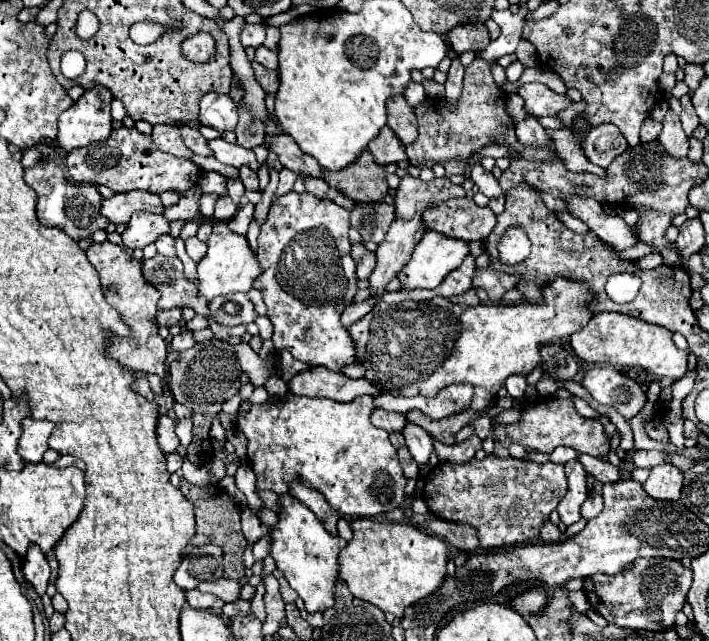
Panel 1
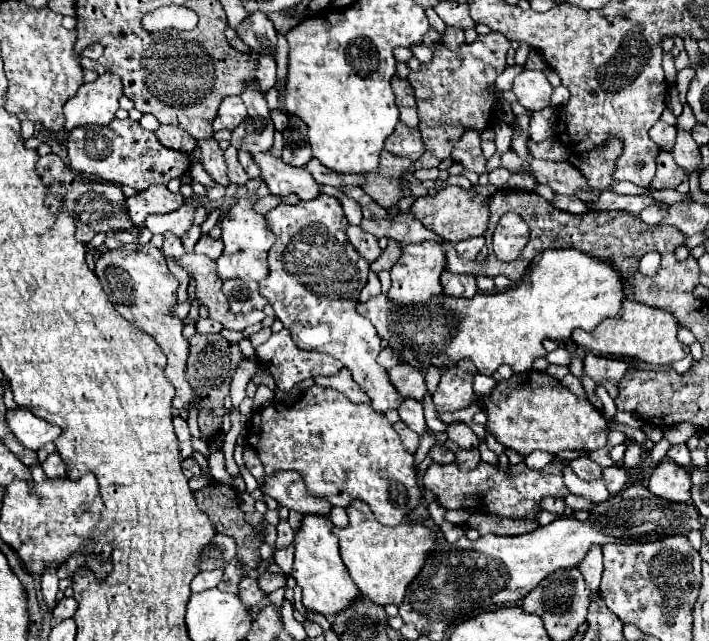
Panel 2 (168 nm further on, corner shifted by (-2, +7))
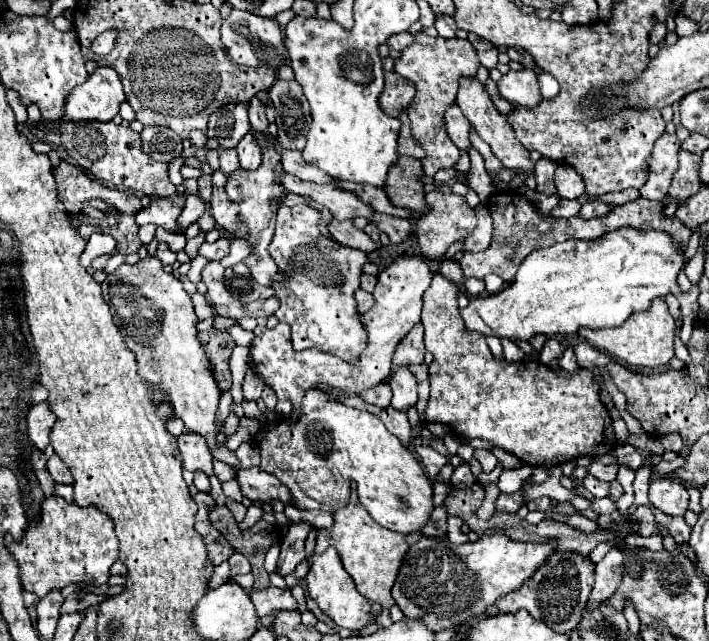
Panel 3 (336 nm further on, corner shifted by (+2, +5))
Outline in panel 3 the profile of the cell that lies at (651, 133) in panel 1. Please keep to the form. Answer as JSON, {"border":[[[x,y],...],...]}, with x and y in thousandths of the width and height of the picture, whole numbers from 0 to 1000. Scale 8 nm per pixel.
{"border":[[[934,207],[920,236],[920,254],[917,254],[917,276],[911,282],[911,292],[903,295],[903,304],[908,310],[925,310],[931,314],[945,292],[948,273],[956,261],[956,232],[959,232],[959,217],[951,207]]]}

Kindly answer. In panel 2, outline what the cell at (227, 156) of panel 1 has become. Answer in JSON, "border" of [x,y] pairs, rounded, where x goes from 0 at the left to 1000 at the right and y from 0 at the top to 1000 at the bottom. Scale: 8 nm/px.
{"border":[[[358,239],[358,251],[370,264],[370,279],[375,282],[381,301],[395,307],[417,301],[429,314],[454,304],[451,285],[446,285],[446,279],[429,261],[420,264],[403,257],[395,245],[386,245],[384,239]]]}

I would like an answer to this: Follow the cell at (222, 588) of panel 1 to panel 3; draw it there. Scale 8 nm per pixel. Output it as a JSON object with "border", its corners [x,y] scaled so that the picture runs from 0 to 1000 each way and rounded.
{"border":[[[375,916],[370,922],[350,922],[350,928],[367,963],[389,959],[398,950],[417,950],[417,938],[406,919]]]}

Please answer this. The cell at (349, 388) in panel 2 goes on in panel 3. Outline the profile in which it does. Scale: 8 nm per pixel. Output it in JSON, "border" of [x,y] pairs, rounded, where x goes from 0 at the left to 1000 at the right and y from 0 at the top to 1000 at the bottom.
{"border":[[[530,601],[530,604],[522,604],[511,613],[511,622],[516,629],[525,629],[530,635],[547,635],[550,632],[550,622],[553,622],[553,613],[550,613],[550,604],[547,601]]]}

